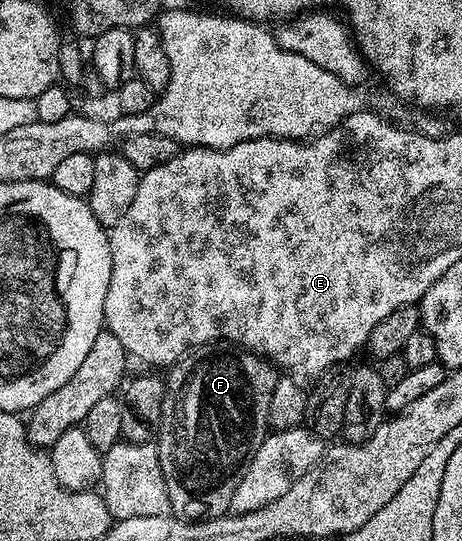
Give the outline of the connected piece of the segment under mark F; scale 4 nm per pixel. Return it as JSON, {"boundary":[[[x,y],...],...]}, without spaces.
{"boundary":[[[229,343],[198,347],[168,370],[165,398],[161,401],[161,426],[157,428],[155,444],[172,516],[185,521],[206,521],[230,512],[231,495],[235,495],[239,479],[243,479],[245,468],[261,446],[262,437],[266,436],[271,391],[278,376],[278,370],[264,357]]]}

